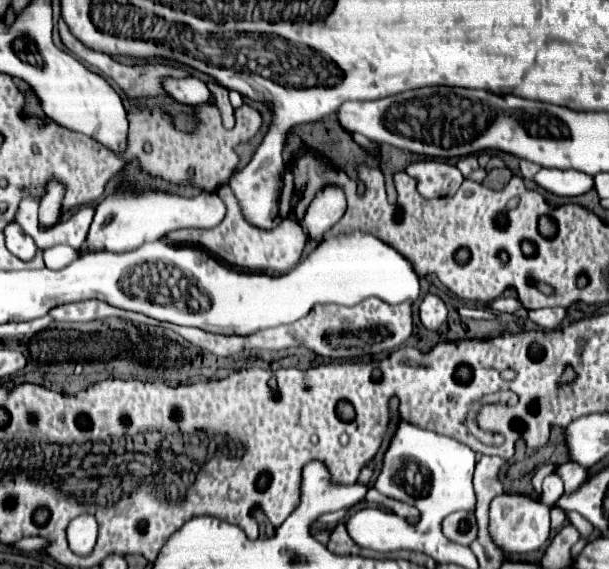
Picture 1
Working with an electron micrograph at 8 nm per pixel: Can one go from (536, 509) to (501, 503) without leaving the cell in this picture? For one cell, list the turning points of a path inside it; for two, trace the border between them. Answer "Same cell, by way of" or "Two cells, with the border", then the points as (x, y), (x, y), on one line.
Same cell, by way of (519, 500)

